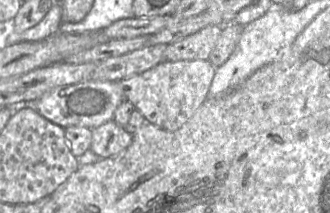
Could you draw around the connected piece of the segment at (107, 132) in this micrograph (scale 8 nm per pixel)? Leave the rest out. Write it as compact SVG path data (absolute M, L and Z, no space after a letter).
M114 120L91 129L92 143L90 150L102 158L108 158L121 153L133 141L133 135Z

